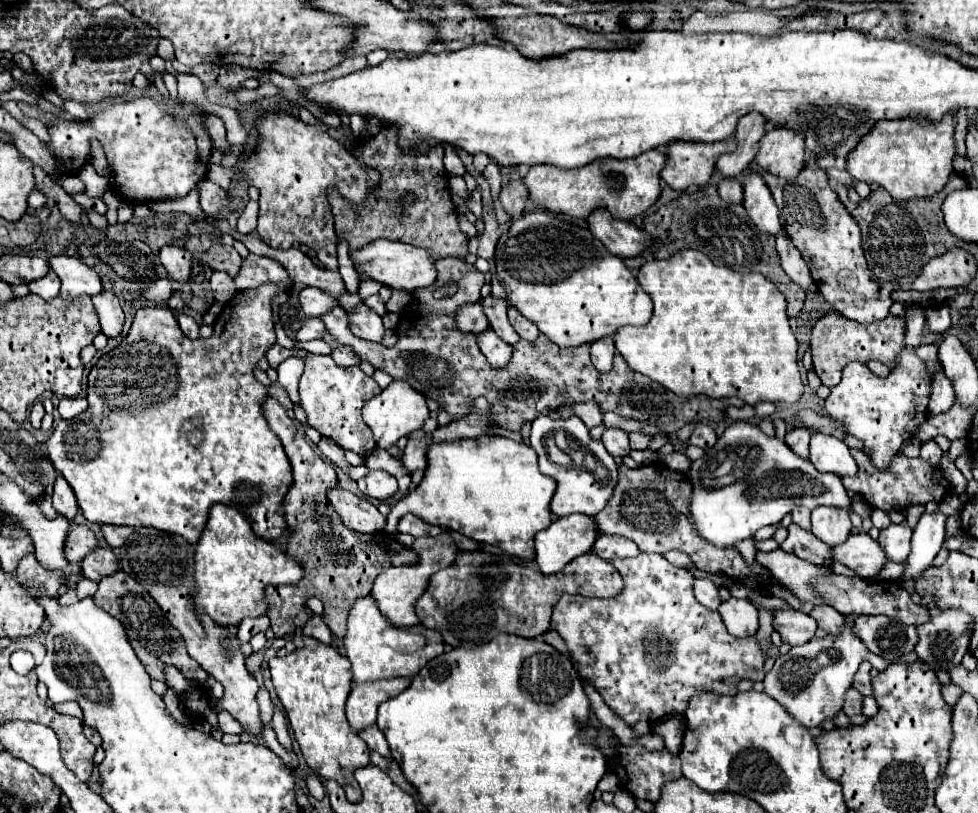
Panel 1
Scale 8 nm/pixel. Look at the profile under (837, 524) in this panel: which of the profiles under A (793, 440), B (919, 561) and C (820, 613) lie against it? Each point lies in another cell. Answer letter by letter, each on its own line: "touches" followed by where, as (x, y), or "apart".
A: apart
B: apart
C: apart

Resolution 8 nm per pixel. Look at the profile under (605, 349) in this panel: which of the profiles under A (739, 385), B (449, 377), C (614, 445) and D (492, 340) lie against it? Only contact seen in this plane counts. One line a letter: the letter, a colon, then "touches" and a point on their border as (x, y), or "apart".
A: touches (614, 344)
B: touches (594, 364)
C: apart
D: apart

